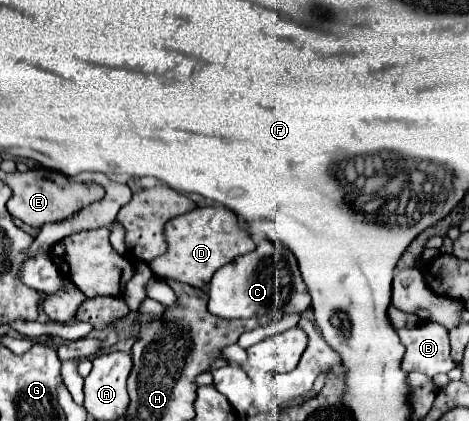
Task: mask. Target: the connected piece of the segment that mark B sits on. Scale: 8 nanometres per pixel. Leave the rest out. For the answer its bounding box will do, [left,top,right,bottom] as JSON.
[399,321,453,377]

